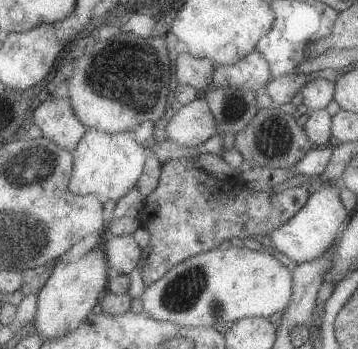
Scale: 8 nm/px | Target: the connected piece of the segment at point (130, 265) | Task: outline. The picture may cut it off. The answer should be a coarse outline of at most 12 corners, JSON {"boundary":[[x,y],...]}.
{"boundary":[[106,235],[110,266],[121,274],[143,260],[134,235]]}

